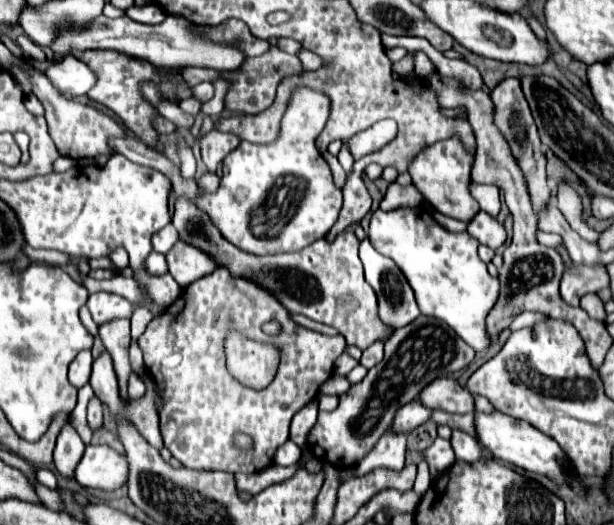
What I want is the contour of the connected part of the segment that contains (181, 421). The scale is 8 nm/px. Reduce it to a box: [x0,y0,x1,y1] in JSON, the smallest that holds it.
[138,268,346,474]

